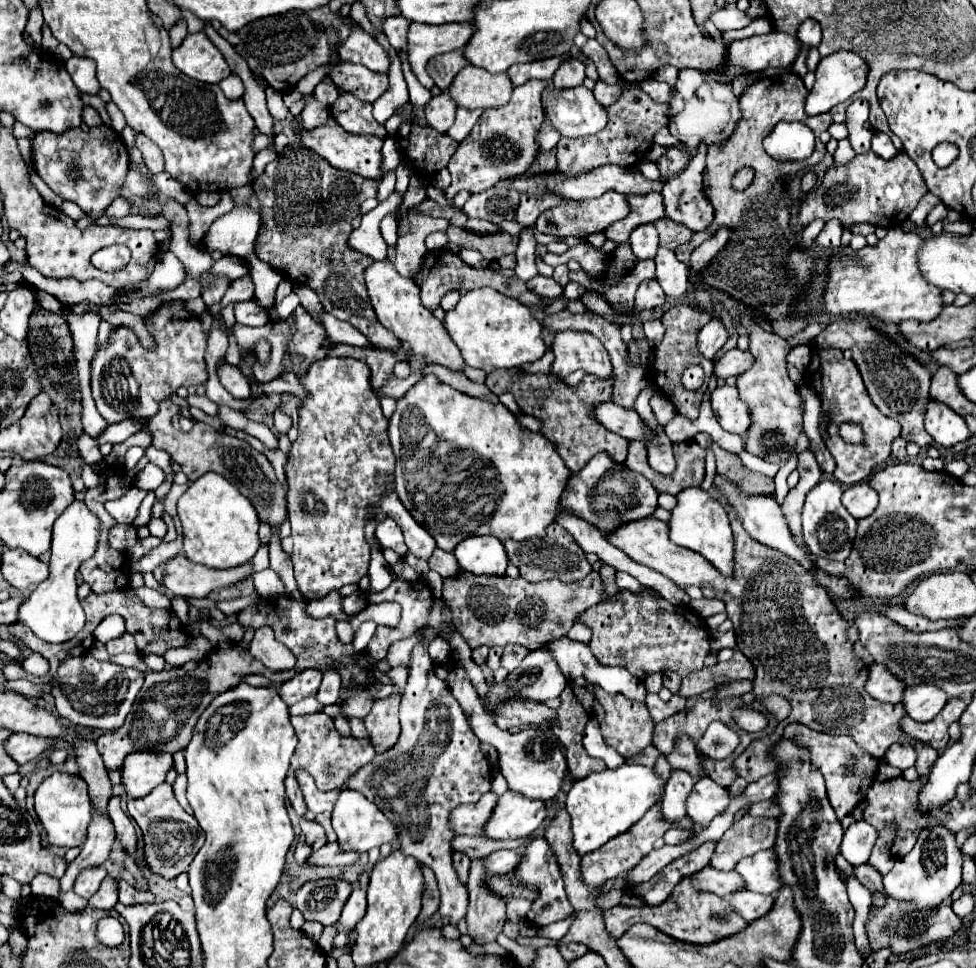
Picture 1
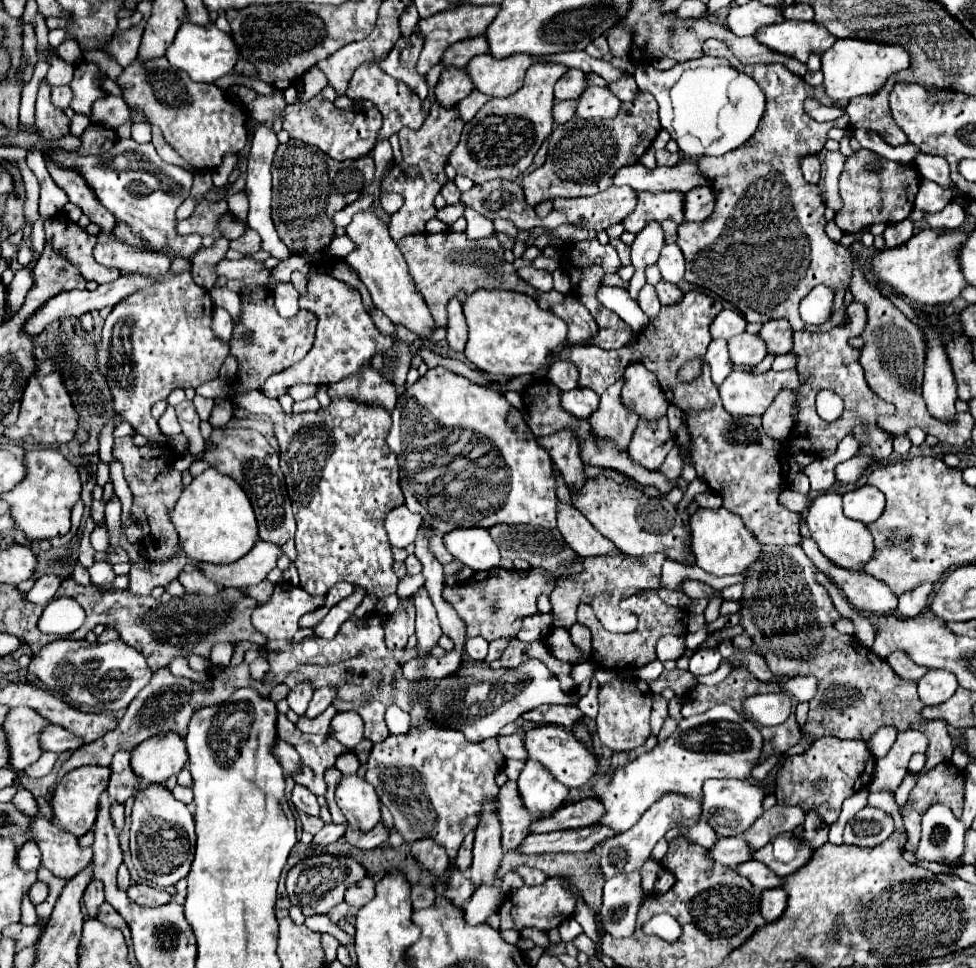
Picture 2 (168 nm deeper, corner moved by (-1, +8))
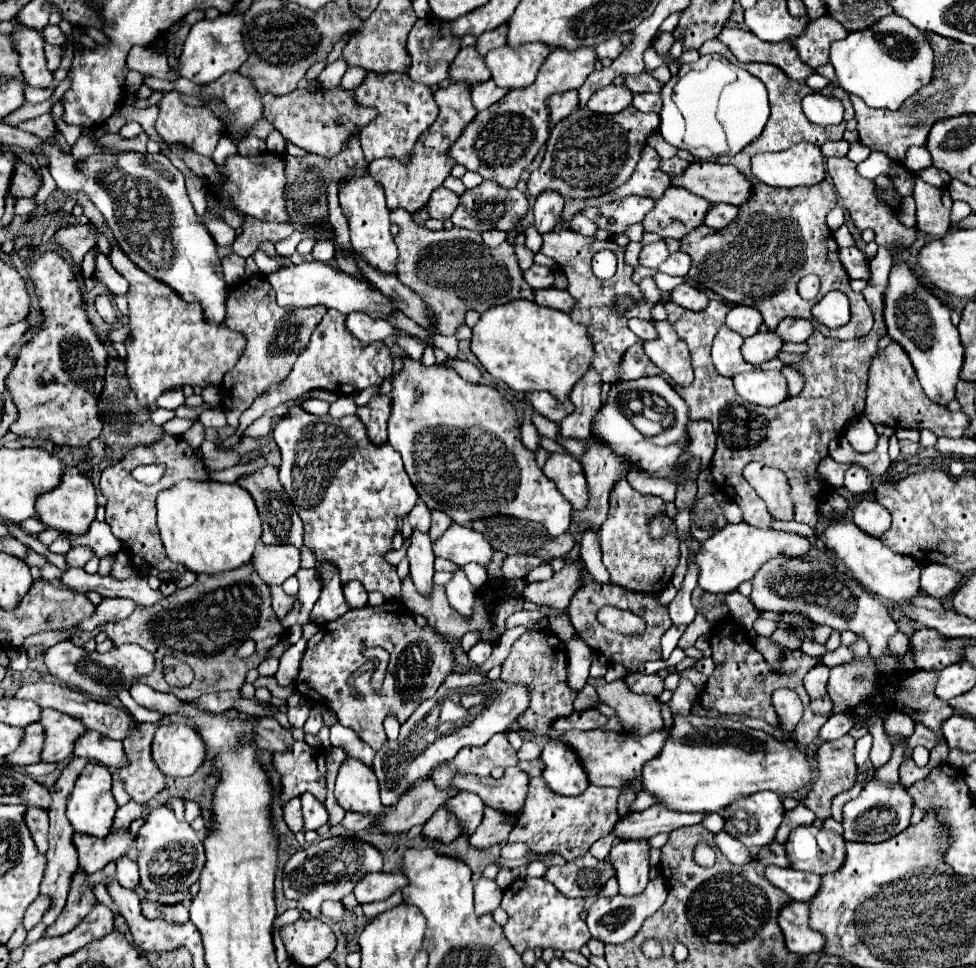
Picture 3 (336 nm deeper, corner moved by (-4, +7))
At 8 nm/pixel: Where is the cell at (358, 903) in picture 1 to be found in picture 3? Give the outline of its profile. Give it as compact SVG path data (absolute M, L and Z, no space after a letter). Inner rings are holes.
M375 872L367 874L357 886L355 886L355 896L359 904L365 902L375 902L375 900L387 900L395 890L403 888L407 884L405 874L385 874L385 872Z

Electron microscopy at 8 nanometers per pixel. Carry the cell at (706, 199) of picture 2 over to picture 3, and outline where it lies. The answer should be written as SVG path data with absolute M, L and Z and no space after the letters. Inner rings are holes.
M715 204L707 216L705 216L705 224L713 230L721 230L729 224L733 224L733 220L737 220L737 208L729 206L729 204Z

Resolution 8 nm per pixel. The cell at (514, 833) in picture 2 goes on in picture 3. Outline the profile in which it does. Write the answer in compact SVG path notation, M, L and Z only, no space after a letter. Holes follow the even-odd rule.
M533 778L529 784L529 794L525 802L525 828L515 828L509 836L509 844L525 842L529 846L529 856L557 852L567 862L585 854L593 842L607 836L615 824L615 806L621 790L593 786L579 796L557 796L545 788L545 780Z

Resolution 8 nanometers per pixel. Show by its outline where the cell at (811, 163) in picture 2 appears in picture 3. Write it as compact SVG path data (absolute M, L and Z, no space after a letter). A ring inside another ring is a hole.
M809 142L795 144L783 152L757 154L757 156L753 156L751 164L753 164L753 174L769 186L785 186L785 188L813 186L813 184L819 184L825 180L825 158L823 158L821 150Z

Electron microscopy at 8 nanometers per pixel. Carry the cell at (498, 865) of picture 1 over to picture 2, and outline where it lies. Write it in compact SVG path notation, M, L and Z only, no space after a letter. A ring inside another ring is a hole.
M580 827L570 831L552 831L542 835L528 835L518 851L522 855L538 853L570 853L570 851L592 851L596 843L612 837L614 831L608 827Z

